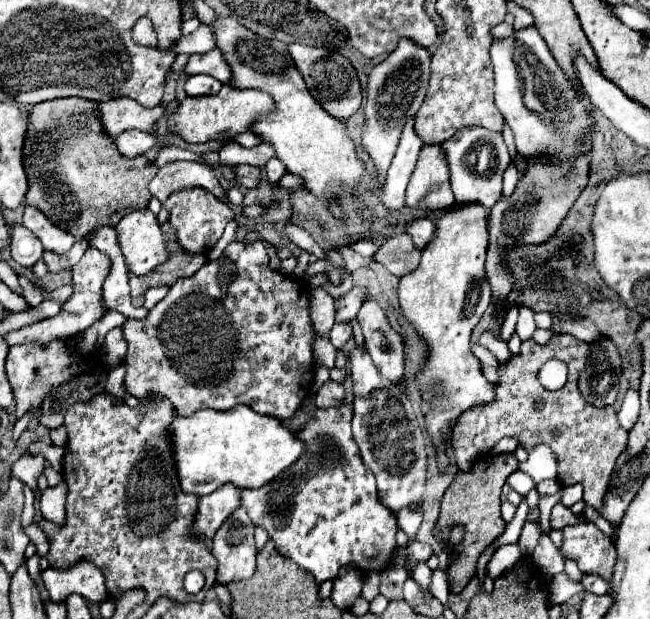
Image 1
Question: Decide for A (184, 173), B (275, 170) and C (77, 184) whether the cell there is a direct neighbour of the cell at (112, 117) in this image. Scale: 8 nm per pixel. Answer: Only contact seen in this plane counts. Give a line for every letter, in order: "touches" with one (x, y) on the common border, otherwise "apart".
A: apart
B: apart
C: touches (100, 122)

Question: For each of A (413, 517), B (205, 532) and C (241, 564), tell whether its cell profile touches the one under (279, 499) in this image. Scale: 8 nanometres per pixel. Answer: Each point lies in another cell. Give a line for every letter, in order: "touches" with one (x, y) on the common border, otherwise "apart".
A: touches (397, 521)
B: touches (240, 498)
C: touches (248, 516)

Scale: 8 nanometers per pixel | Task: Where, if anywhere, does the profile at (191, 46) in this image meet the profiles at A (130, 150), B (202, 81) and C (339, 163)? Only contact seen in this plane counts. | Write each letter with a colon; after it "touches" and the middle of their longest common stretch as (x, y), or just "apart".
A: apart
B: apart
C: touches (213, 35)

